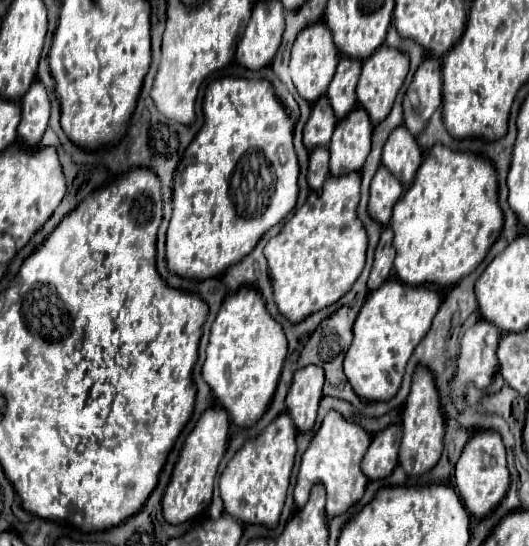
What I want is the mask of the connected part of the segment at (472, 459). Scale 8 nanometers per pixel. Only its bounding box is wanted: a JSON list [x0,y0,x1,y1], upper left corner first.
[455,431,509,517]

